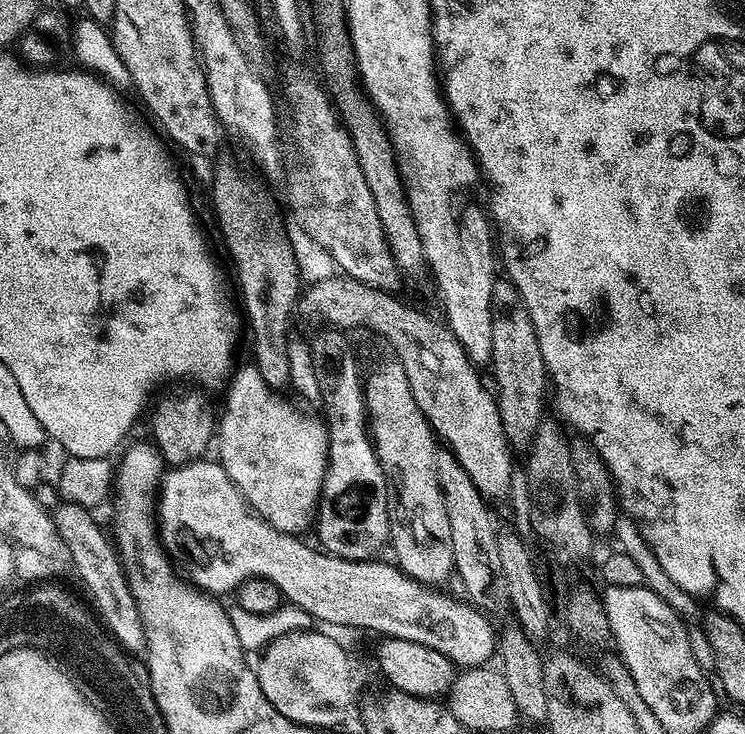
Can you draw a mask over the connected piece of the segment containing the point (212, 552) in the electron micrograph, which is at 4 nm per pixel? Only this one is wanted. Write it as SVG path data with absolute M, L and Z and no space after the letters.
M201 458L193 462L193 464L182 464L173 467L163 477L158 493L158 531L164 545L164 551L168 553L169 557L177 565L184 564L185 569L183 568L183 571L186 573L187 579L203 592L209 593L217 598L224 598L227 592L228 595L235 593L236 589L247 582L251 576L254 578L266 578L278 586L281 597L287 603L306 610L306 613L312 616L313 621L320 623L321 620L324 624L337 624L340 628L370 628L381 632L379 635L384 638L402 638L403 640L410 640L412 642L422 642L424 646L430 646L432 650L438 650L438 654L446 654L446 658L450 658L452 663L461 669L478 668L487 665L491 661L488 659L493 659L494 653L497 651L497 629L492 629L491 622L486 618L488 616L475 604L465 602L463 599L461 599L462 601L455 600L454 597L447 596L446 593L442 592L444 590L437 590L435 587L428 587L422 581L416 581L414 578L405 574L395 563L389 562L389 564L383 564L383 559L380 558L347 560L344 557L333 556L319 547L314 546L314 548L311 548L304 541L304 538L301 538L299 535L290 532L279 532L271 522L264 520L259 513L249 507L248 501L244 499L243 493L240 492L238 486L230 478L230 474L215 459Z

